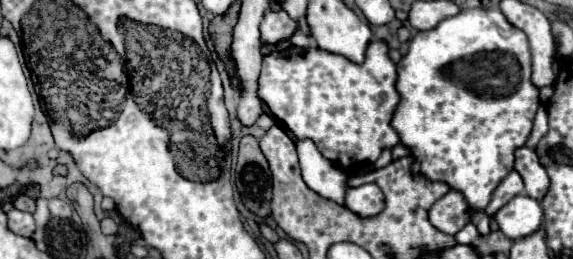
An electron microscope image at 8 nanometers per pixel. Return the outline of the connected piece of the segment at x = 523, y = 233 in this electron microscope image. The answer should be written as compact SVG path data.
M516 195L508 205L504 205L494 219L498 221L500 231L516 241L522 237L528 237L532 233L536 233L542 225L544 219L544 211L540 201L528 197L528 195Z

